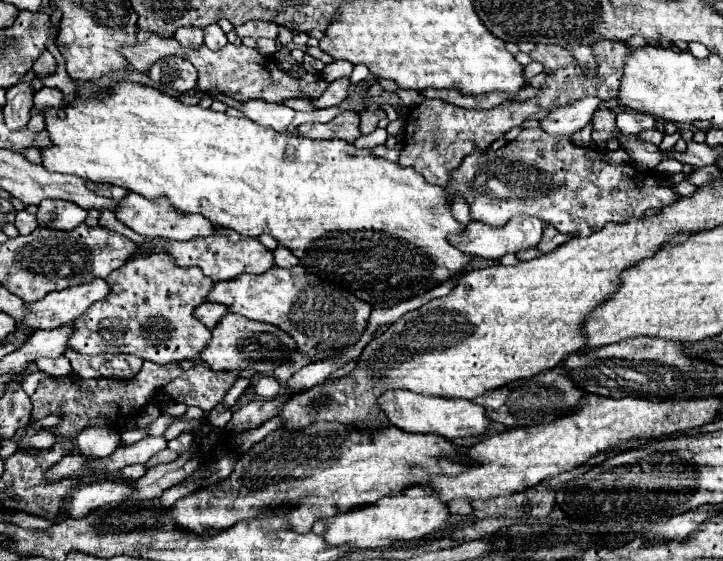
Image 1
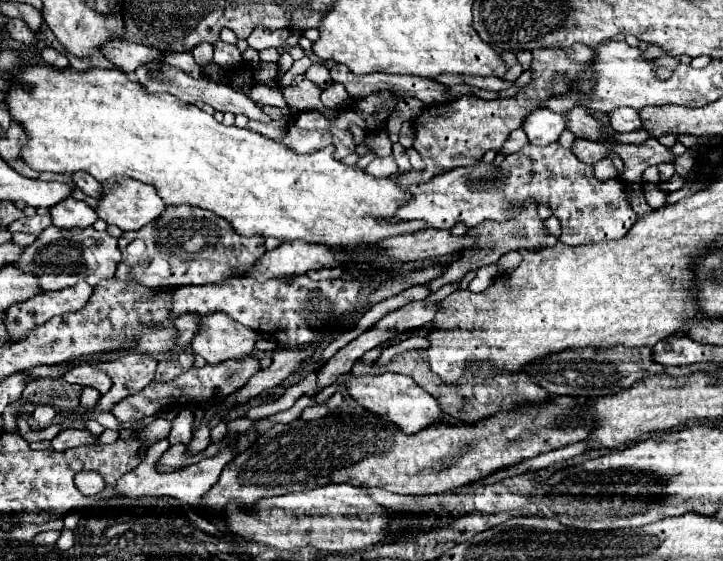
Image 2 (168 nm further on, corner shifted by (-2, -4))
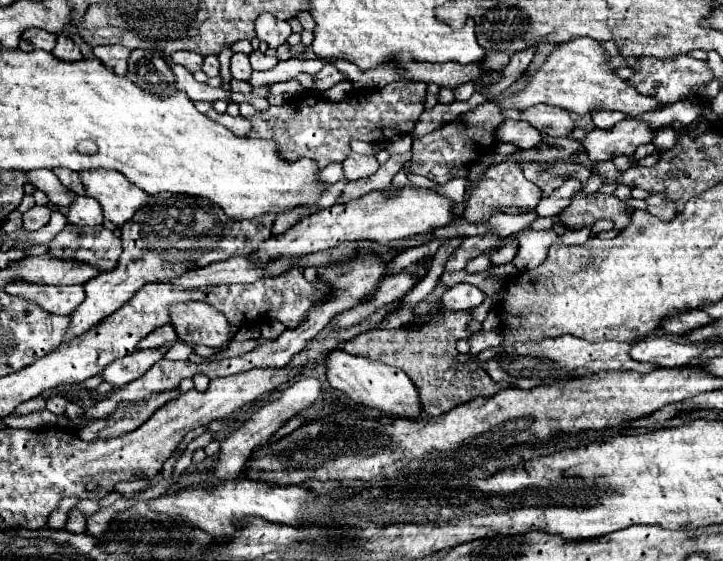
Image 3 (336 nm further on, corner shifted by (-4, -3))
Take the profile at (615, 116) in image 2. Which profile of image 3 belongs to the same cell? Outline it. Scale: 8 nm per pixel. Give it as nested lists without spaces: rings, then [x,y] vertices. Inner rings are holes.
[[[602,110],[602,112],[592,112],[592,120],[596,128],[612,128],[614,124],[618,124],[620,120],[624,120],[626,116],[622,112],[612,112],[612,110]]]

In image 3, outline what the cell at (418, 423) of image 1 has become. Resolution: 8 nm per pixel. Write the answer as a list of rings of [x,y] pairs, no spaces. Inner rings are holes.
[[[332,350],[326,356],[324,366],[326,366],[326,378],[330,386],[348,394],[354,402],[360,402],[364,406],[370,406],[382,412],[398,414],[404,418],[418,418],[422,414],[418,390],[414,382],[400,368],[380,364],[378,360],[364,360],[362,356],[352,356],[344,350]]]

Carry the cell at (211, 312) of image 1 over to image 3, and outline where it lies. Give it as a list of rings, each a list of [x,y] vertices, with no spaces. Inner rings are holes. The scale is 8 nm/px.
[[[166,324],[166,326],[158,328],[156,332],[148,334],[148,336],[146,336],[146,338],[140,342],[138,350],[146,350],[146,348],[158,348],[158,346],[168,346],[168,344],[172,344],[172,342],[176,342],[176,340],[178,340],[176,332],[172,330],[172,326],[170,326],[170,324]]]

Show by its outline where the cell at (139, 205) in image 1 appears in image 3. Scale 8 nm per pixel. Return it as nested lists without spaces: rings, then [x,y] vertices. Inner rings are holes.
[[[102,168],[80,170],[80,178],[84,180],[86,196],[98,200],[104,216],[116,226],[128,222],[134,212],[148,200],[148,194],[128,182],[126,176],[120,176],[120,172]]]

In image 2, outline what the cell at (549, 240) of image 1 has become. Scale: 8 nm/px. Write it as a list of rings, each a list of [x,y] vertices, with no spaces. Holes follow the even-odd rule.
[[[526,203],[526,209],[522,209],[522,213],[518,217],[514,217],[514,221],[506,221],[506,223],[494,223],[494,221],[484,221],[482,225],[476,225],[472,227],[470,231],[476,231],[476,235],[480,237],[478,239],[478,251],[464,251],[462,257],[458,261],[454,261],[452,265],[446,267],[446,271],[442,273],[442,277],[436,277],[436,281],[432,283],[424,283],[424,287],[428,287],[430,293],[436,293],[442,285],[448,285],[448,283],[456,283],[456,281],[462,281],[466,273],[470,271],[476,271],[478,267],[482,265],[490,265],[490,263],[496,263],[504,253],[512,251],[512,249],[528,249],[528,251],[540,251],[540,249],[546,249],[546,247],[552,247],[556,245],[556,237],[554,235],[548,235],[546,233],[546,227],[544,223],[538,219],[536,215],[536,205],[534,203]]]

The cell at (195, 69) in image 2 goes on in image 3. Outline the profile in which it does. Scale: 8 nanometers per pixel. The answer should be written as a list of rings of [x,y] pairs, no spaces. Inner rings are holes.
[[[174,52],[174,54],[172,54],[172,60],[174,60],[176,64],[186,66],[190,72],[200,70],[200,64],[204,62],[204,58],[202,58],[200,54],[196,54],[196,52]]]

